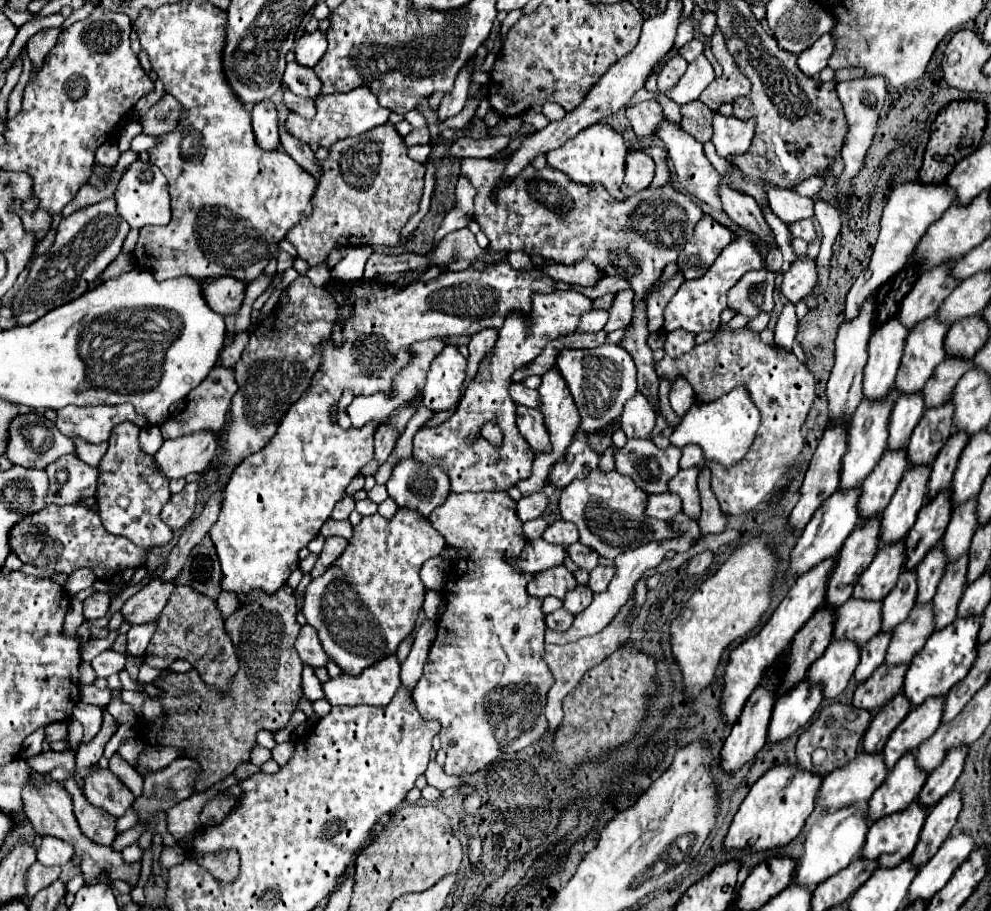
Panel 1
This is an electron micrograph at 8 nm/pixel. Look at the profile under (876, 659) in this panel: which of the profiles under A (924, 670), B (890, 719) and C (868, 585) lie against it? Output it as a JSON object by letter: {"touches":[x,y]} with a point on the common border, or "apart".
{"A":"apart","B":"apart","C":"apart"}

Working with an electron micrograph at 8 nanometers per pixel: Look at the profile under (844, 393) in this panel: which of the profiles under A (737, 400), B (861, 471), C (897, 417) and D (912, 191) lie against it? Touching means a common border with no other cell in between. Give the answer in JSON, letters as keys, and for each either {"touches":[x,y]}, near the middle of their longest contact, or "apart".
{"A":"apart","B":{"touches":[855,410]},"C":"apart","D":{"touches":[859,311]}}

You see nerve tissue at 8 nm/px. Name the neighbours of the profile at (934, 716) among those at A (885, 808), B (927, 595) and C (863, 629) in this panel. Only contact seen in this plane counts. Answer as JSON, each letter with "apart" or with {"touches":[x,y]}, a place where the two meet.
{"A":{"touches":[900,758]},"B":"apart","C":"apart"}

